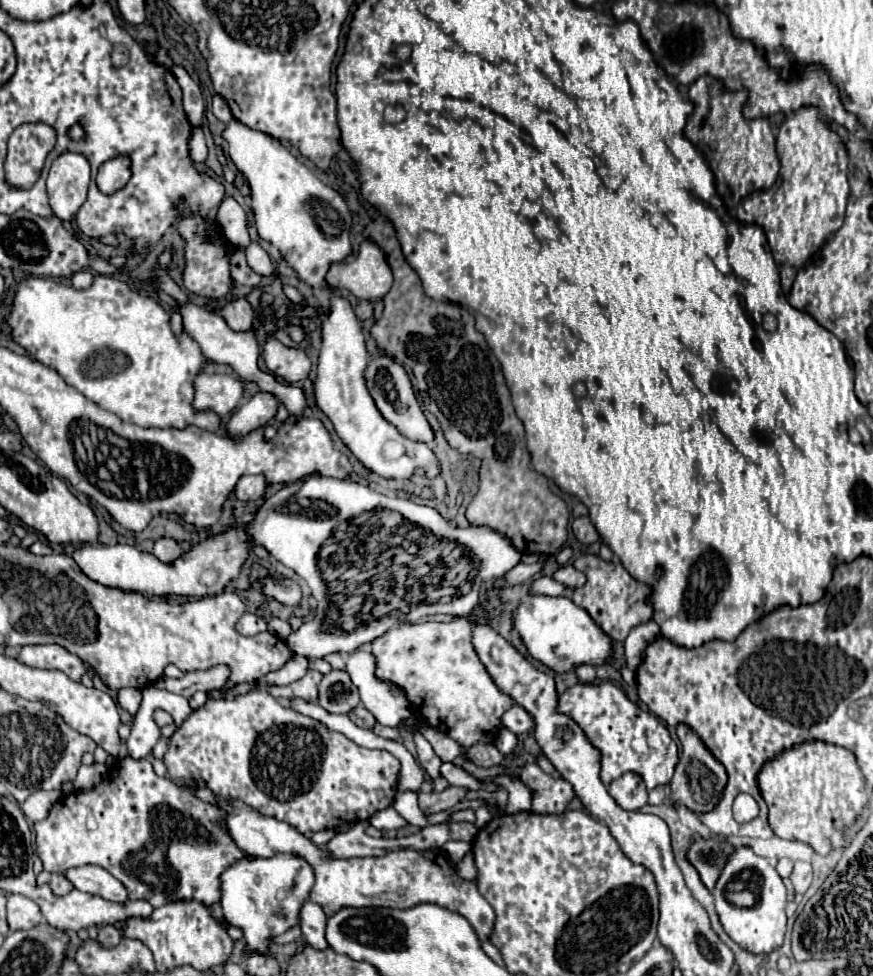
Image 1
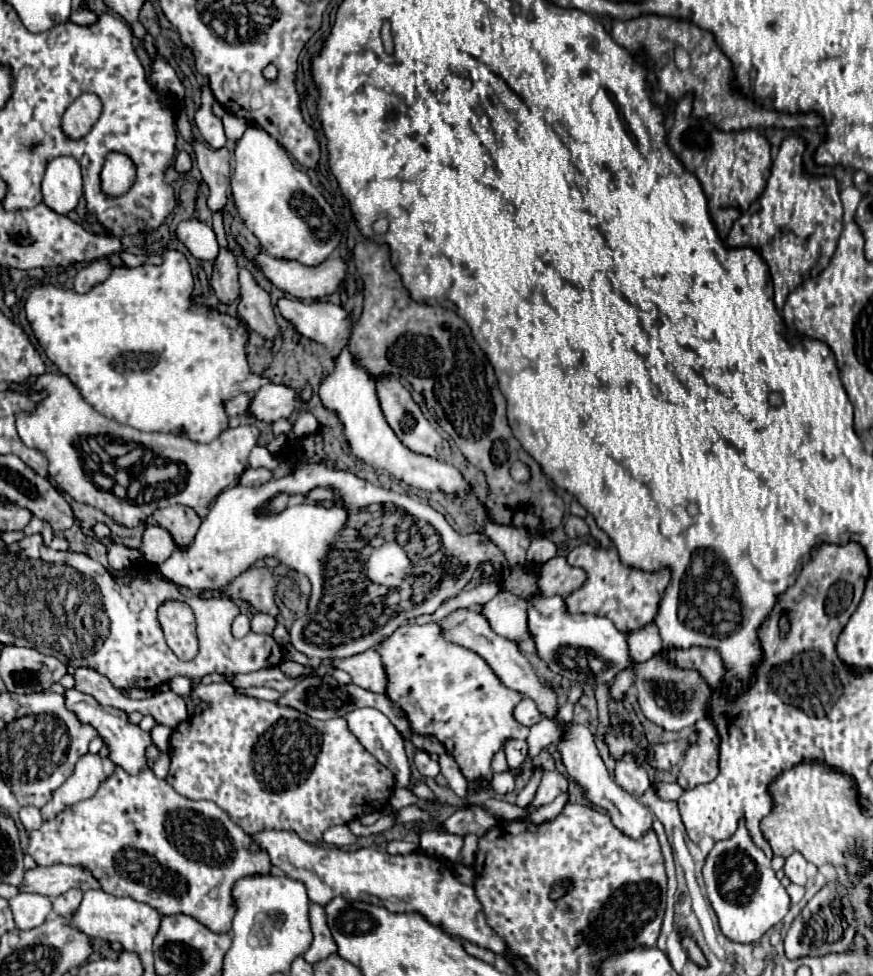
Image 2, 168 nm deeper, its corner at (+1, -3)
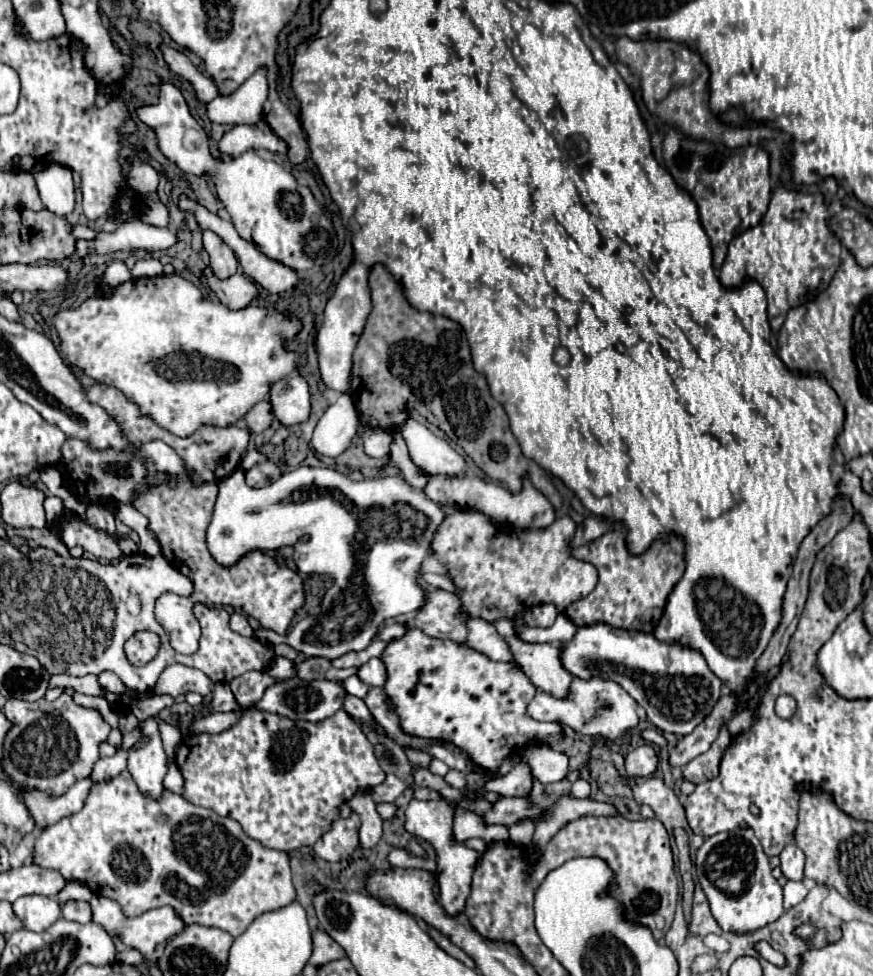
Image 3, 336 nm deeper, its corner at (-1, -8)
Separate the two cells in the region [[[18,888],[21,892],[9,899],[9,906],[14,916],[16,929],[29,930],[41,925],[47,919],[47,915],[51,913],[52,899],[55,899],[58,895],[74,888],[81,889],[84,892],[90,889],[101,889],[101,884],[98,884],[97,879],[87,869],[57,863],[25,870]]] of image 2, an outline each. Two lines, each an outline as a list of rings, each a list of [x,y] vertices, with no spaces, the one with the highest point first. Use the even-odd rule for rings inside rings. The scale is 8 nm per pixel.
[[[57,863],[25,870],[18,888],[21,892],[43,895],[52,900],[69,889],[76,888],[85,892],[101,889],[101,884],[98,884],[97,879],[87,869]]]
[[[20,892],[8,902],[16,929],[33,929],[41,925],[51,913],[52,900],[43,895]]]

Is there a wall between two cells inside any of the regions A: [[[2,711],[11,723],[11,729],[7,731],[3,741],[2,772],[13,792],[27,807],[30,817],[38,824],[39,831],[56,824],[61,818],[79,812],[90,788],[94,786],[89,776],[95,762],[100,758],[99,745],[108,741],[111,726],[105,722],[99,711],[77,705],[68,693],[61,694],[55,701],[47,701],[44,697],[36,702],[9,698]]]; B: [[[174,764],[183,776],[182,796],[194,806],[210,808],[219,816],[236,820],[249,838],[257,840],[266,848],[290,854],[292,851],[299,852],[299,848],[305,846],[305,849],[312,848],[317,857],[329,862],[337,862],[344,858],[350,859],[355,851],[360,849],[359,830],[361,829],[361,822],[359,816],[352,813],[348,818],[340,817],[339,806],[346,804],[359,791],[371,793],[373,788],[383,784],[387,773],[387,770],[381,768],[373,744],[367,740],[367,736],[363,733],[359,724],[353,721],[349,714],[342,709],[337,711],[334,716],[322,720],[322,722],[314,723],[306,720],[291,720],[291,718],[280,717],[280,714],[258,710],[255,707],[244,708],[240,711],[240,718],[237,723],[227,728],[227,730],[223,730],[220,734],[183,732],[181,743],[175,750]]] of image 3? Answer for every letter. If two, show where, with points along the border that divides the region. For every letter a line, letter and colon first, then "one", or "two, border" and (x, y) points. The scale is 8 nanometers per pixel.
A: two, border (88, 777), (79, 779), (58, 796), (37, 789), (29, 789), (19, 796)
B: two, border (339, 818), (326, 832), (310, 847)

